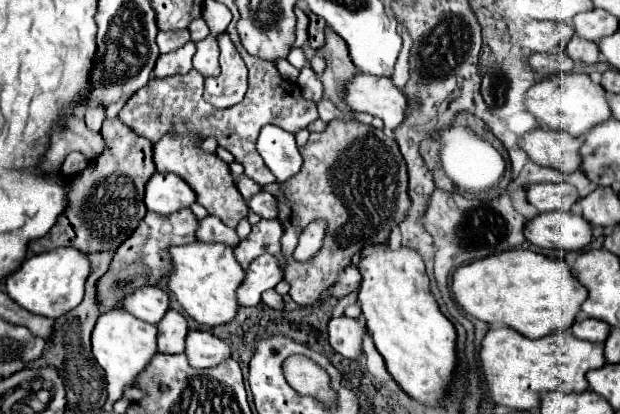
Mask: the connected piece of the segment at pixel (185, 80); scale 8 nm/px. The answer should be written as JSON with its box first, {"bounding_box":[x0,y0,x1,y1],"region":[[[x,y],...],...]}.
{"bounding_box":[118,34,318,186],"region":[[[236,34],[236,48],[240,50],[248,66],[248,94],[234,108],[218,110],[210,106],[202,98],[202,76],[198,74],[198,70],[190,70],[188,74],[176,74],[176,76],[168,76],[162,80],[152,78],[148,86],[140,88],[124,104],[124,108],[118,114],[118,120],[130,126],[138,136],[144,136],[152,142],[156,142],[168,132],[200,136],[200,138],[214,136],[218,140],[218,146],[226,148],[236,158],[236,162],[244,166],[244,174],[252,178],[254,182],[258,182],[260,186],[264,186],[264,184],[270,184],[270,170],[264,166],[256,150],[256,138],[262,126],[276,124],[284,130],[302,130],[318,118],[318,110],[314,102],[302,96],[298,84],[292,84],[280,76],[274,62],[250,56],[244,48],[240,48],[238,34]]]}

